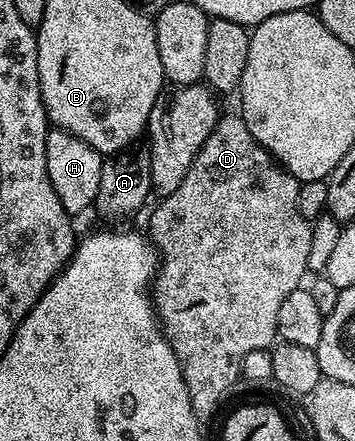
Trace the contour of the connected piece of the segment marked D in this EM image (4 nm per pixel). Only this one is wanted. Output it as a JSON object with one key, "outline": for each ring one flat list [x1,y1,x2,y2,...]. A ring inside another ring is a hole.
{"outline":[[224,114,221,115,210,138,206,138,202,150,198,150,186,178,182,178,182,186,178,186,178,190,174,190,174,194,163,197,159,201,160,205,153,210,152,217,148,220,146,232,158,253,158,271,152,282,150,295,164,336,170,342,170,346,182,366,182,378,186,378,186,390,190,390,190,406,194,406,194,414,201,422,207,421,207,416,212,416,219,410,224,395,235,386,236,380,241,379,242,358,246,358,246,354,250,354,250,350,271,349,277,343,278,309,282,306,282,302,286,302,286,294,301,287,303,280,300,279,308,272,307,259,310,251,312,225,298,208,300,185,301,181,294,179,286,169,281,168,272,159,272,155,252,137,250,130,246,130,246,122,240,115]]}

